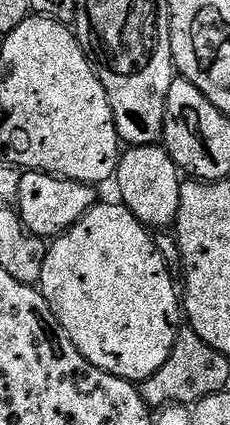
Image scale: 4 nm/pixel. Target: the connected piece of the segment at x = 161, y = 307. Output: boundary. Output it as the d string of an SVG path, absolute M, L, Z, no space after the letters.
M97 202L96 206L91 207L69 231L51 240L46 253L46 265L42 265L42 277L38 289L46 297L50 309L54 309L58 321L62 321L62 329L66 329L66 333L70 333L70 341L74 341L74 345L78 345L82 357L86 357L86 361L90 361L90 365L94 365L114 377L122 377L139 385L166 365L171 350L175 347L177 331L182 327L182 299L178 294L177 280L172 279L171 273L168 272L168 267L163 261L162 253L158 251L158 245L153 239L153 232L140 223L138 217L134 217L134 213L130 213L130 209L125 207L123 202L115 202Z

